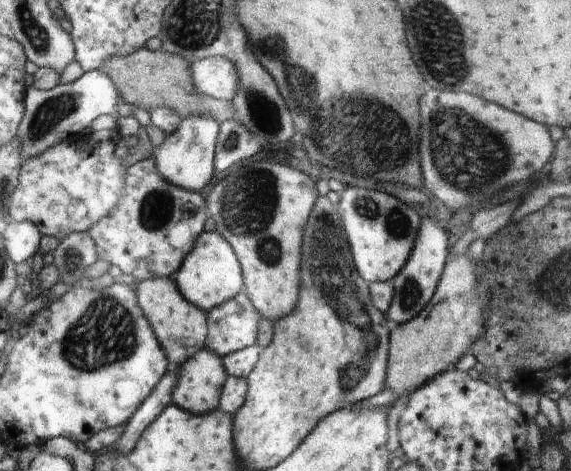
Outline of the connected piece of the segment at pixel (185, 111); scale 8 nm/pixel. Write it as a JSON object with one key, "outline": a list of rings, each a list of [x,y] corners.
{"outline":[[[143,47],[127,57],[108,59],[102,70],[120,91],[122,101],[136,108],[149,112],[153,108],[166,107],[177,113],[181,120],[193,116],[209,116],[217,123],[235,120],[232,102],[203,95],[194,88],[189,60],[180,55]]]}

